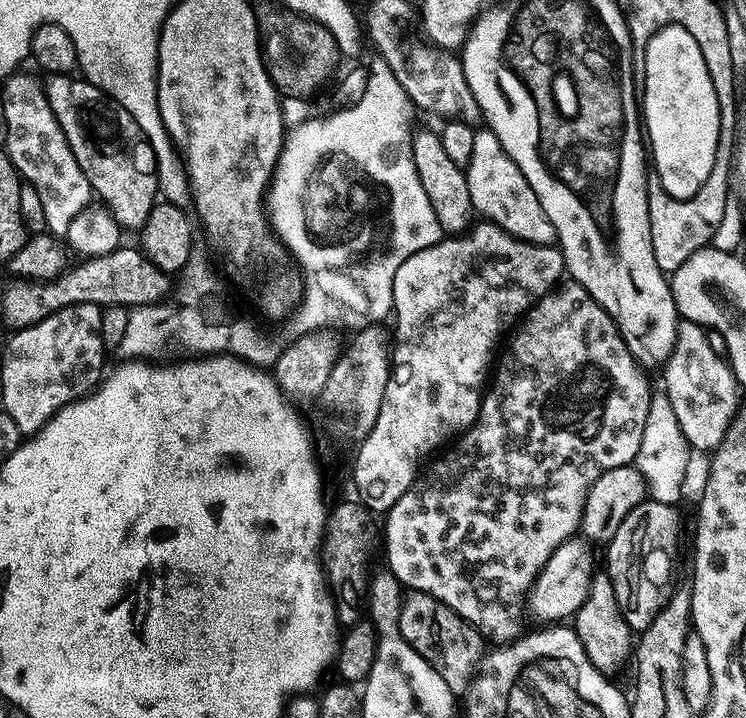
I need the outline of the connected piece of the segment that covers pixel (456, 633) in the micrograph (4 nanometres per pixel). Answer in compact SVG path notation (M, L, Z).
M409 591L400 611L400 633L419 656L426 658L426 662L430 662L430 666L442 674L442 682L450 686L456 697L463 697L467 693L486 652L486 640L480 631L466 623L454 610L438 602L438 598L425 592Z

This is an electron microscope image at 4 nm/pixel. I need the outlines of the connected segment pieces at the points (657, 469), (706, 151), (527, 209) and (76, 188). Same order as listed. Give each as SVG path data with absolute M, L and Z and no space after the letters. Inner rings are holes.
M653 387L646 430L642 430L642 446L638 446L634 461L635 467L644 475L651 499L663 504L679 505L680 495L684 492L684 479L688 476L688 452L690 445L682 434L682 426L678 426L678 418L674 418L674 406L670 406L670 398L663 387Z
M667 24L646 42L644 84L642 80L642 124L650 149L650 164L656 167L655 179L670 198L689 200L702 190L714 158L720 150L720 111L706 70L706 58L698 50L698 42L681 24Z
M487 130L476 132L474 150L466 166L468 189L472 207L480 212L487 223L495 226L501 233L525 240L527 244L556 244L556 231L538 202L538 194L530 190L530 182L518 170L518 166L502 150L502 142Z
M13 74L3 81L3 147L16 171L38 192L48 224L47 231L57 238L64 238L68 235L70 222L74 222L74 214L88 207L94 193L66 142L66 134L62 134L50 110L50 102L43 92L41 83L38 80L36 82L32 76L20 75Z

